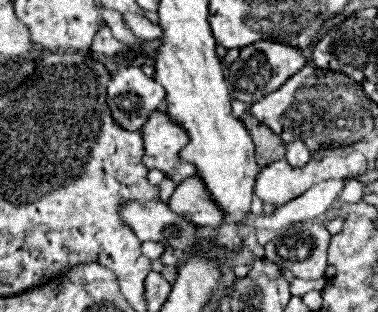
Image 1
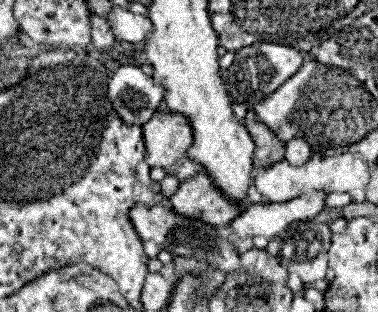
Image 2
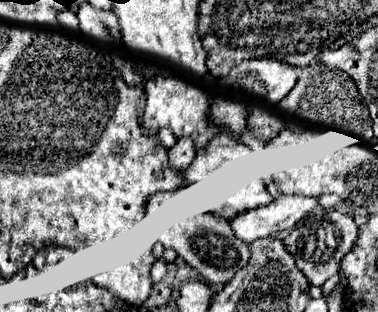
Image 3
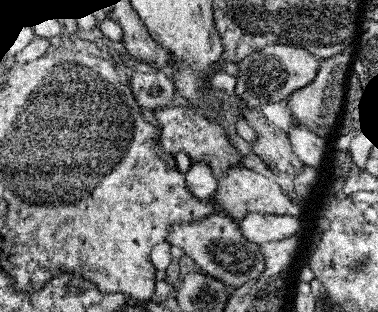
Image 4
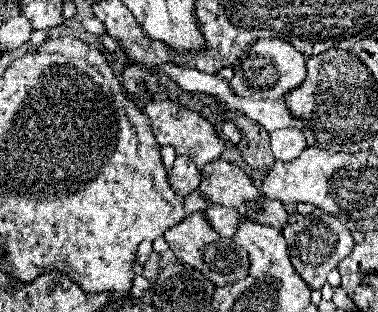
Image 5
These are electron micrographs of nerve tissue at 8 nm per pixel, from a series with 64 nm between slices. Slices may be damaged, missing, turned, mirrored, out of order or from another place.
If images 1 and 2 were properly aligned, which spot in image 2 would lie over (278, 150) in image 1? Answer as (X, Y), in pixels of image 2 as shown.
(278, 150)

